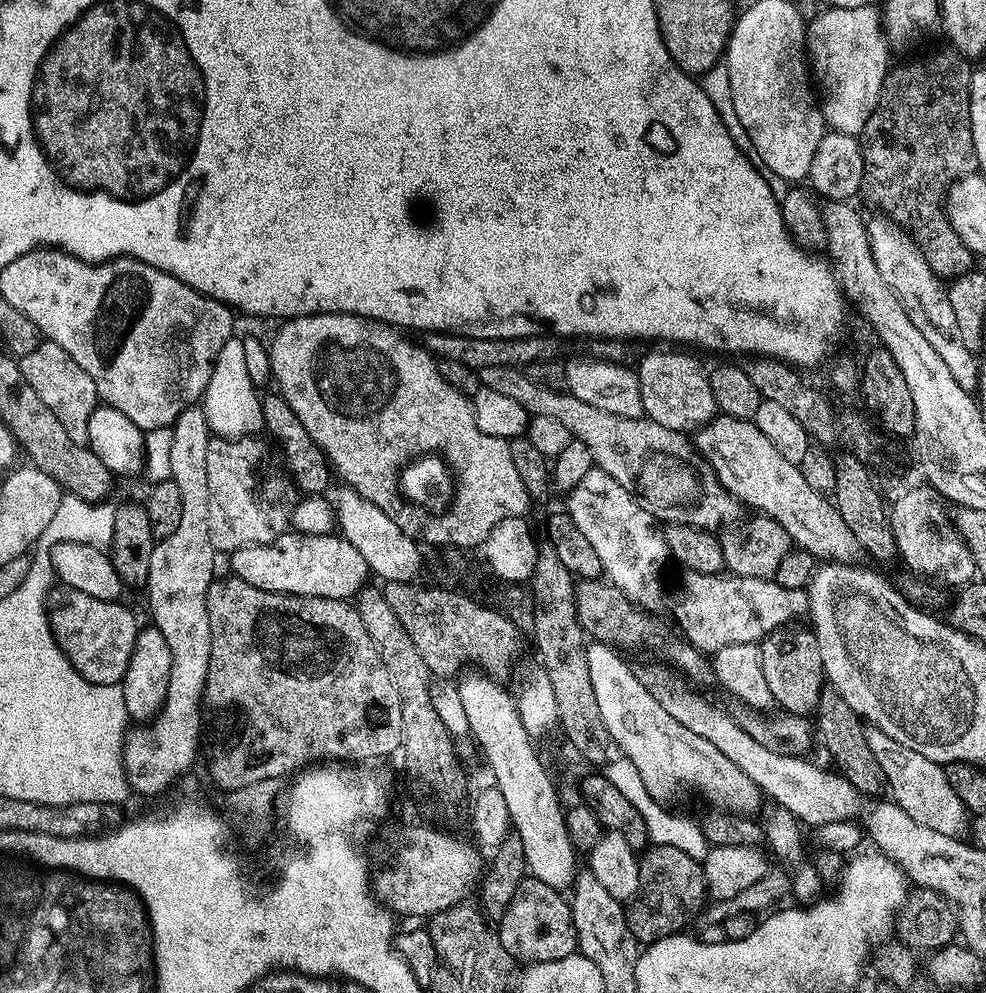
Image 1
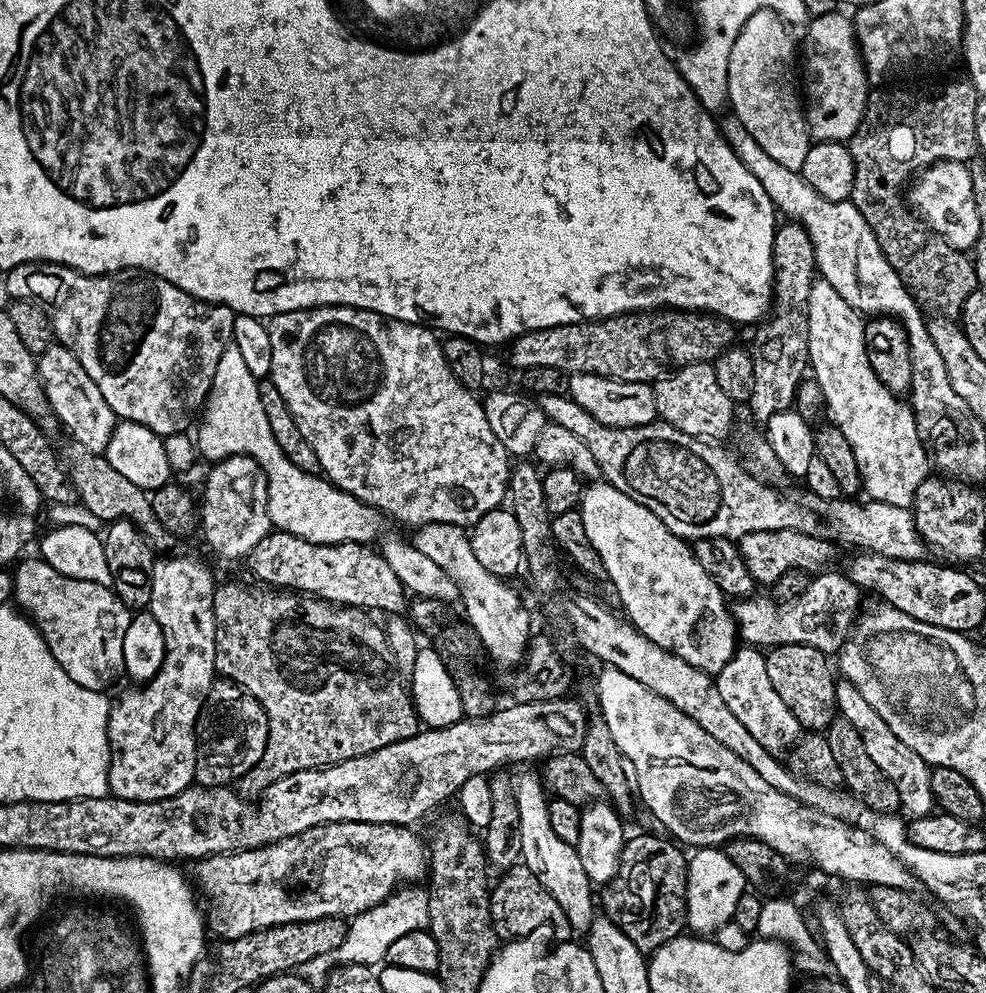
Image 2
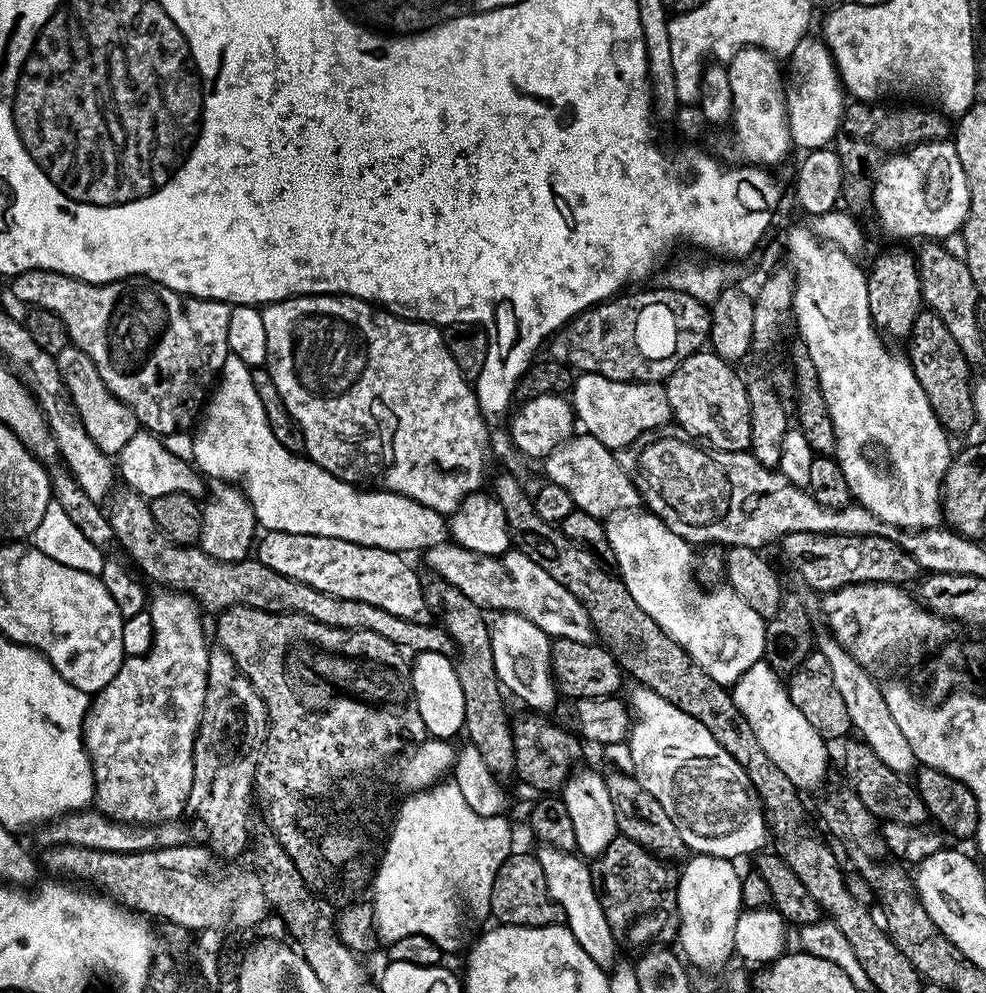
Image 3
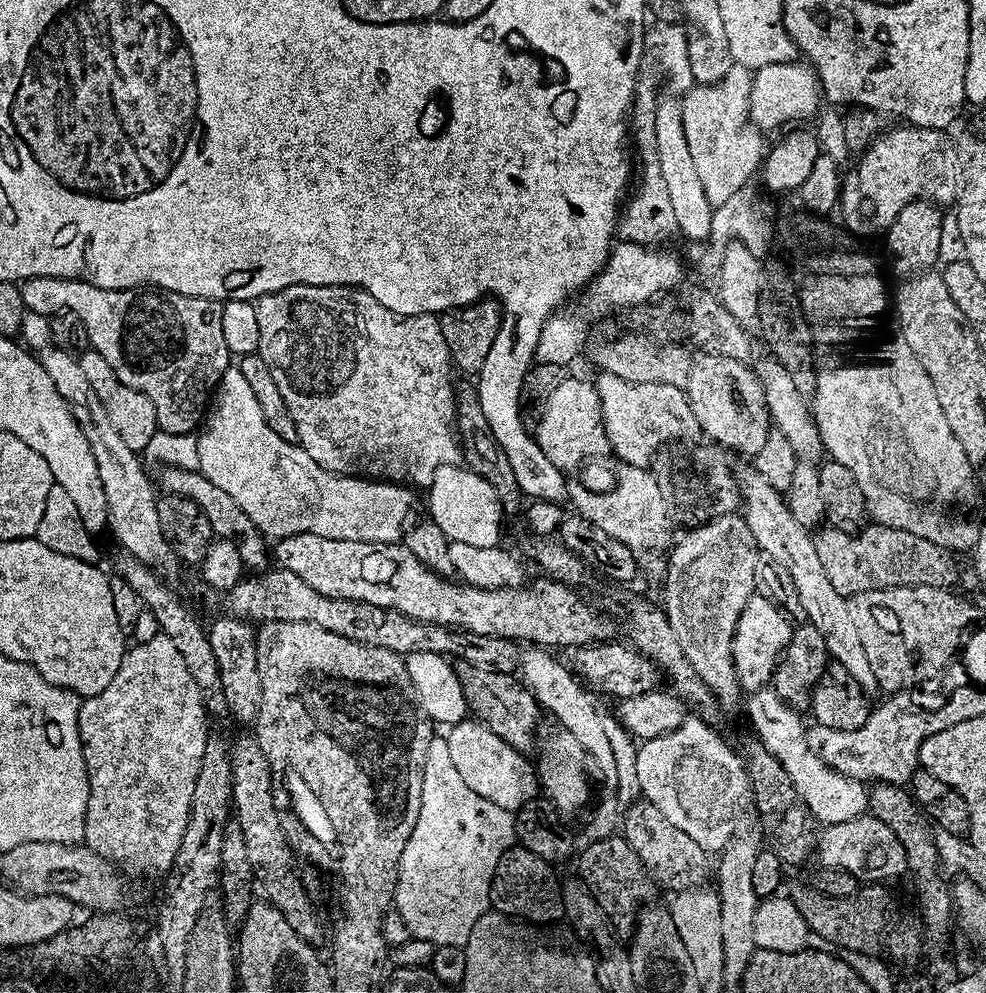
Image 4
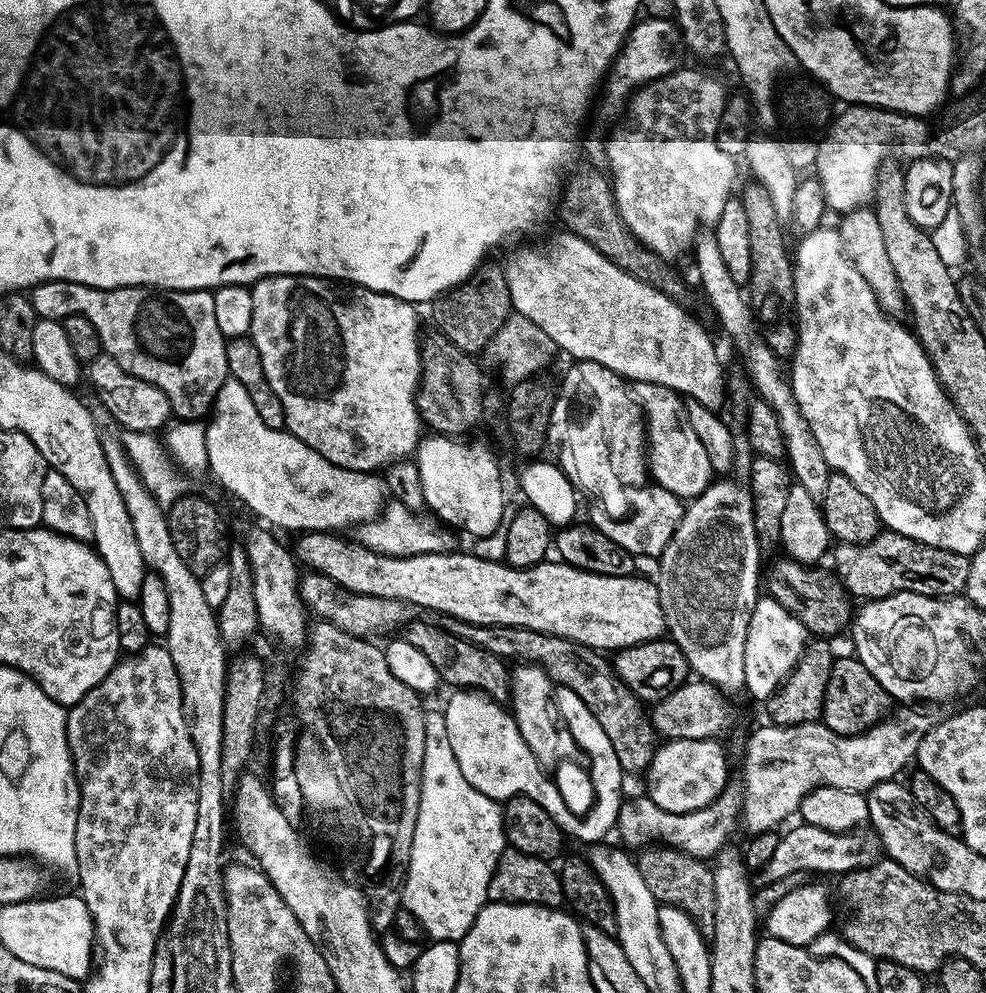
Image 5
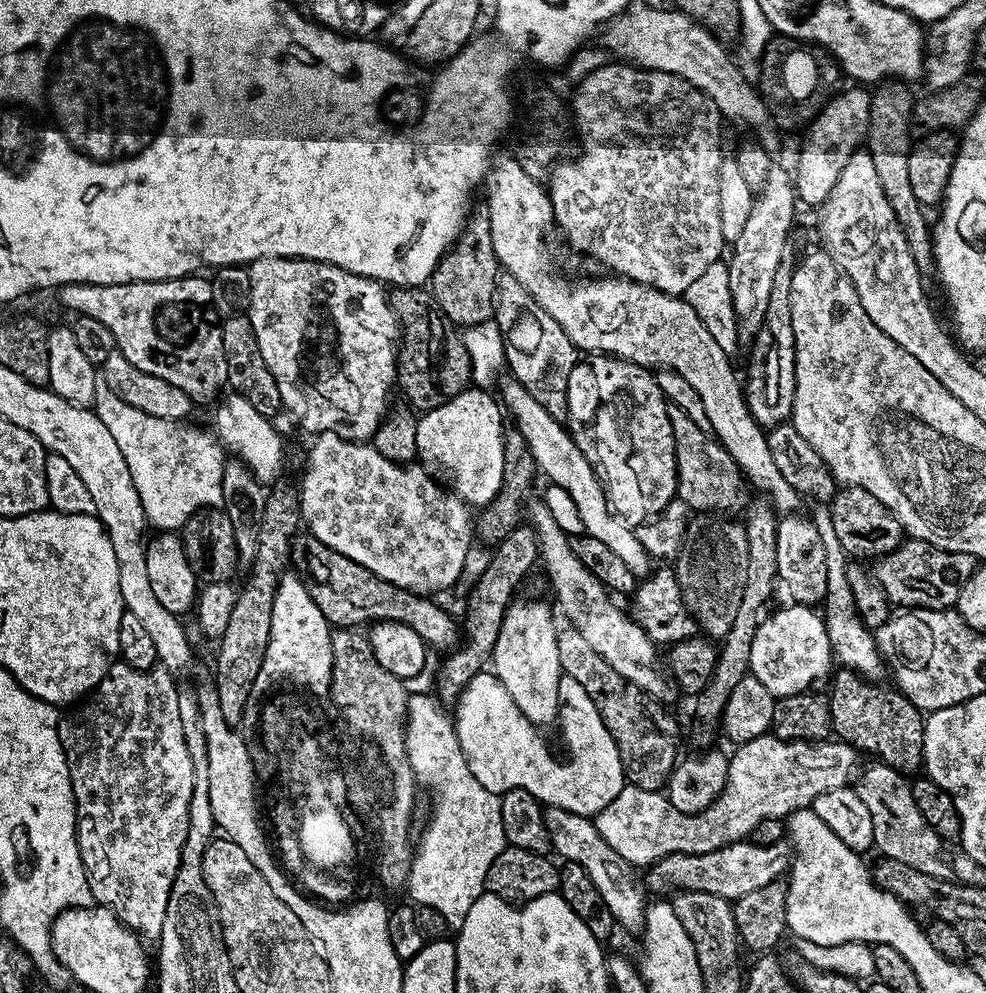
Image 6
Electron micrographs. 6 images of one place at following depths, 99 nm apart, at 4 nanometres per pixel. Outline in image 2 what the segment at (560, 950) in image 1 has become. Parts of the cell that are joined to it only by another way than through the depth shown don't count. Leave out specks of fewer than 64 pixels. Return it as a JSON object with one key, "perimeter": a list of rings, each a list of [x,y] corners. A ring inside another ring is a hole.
{"perimeter":[[[524,863],[515,864],[510,870],[499,873],[500,880],[491,885],[490,918],[501,941],[523,940],[537,935],[539,928],[568,928],[566,914],[562,914],[562,906],[554,902],[550,890],[534,878],[534,870],[530,870]]]}

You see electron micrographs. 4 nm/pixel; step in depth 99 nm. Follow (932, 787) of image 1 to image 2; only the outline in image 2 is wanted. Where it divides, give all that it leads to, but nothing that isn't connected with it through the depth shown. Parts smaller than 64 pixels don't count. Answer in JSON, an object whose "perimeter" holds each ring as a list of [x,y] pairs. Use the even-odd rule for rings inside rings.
{"perimeter":[[[841,679],[836,685],[836,707],[839,715],[854,725],[854,730],[858,730],[862,746],[866,746],[866,754],[870,754],[871,760],[878,765],[878,770],[882,770],[882,774],[886,774],[886,778],[894,782],[894,786],[898,789],[901,809],[912,818],[933,815],[930,765],[918,754],[914,754],[914,750],[910,750],[910,746],[906,746],[906,742],[902,742],[902,738],[898,738],[898,734],[894,734],[894,730],[886,726],[886,722],[882,722],[878,710],[874,710],[874,706],[870,706],[870,702],[866,702],[866,698],[862,698],[862,694],[846,679]]]}

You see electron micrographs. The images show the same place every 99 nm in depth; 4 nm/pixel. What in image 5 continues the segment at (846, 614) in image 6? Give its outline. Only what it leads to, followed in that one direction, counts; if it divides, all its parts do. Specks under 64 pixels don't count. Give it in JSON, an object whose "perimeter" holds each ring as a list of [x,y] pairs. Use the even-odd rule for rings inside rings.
{"perimeter":[[[704,228],[697,233],[693,244],[692,258],[694,258],[696,270],[700,274],[700,282],[704,288],[704,290],[702,289],[703,295],[706,294],[713,310],[716,311],[721,326],[733,338],[737,350],[742,354],[749,374],[747,377],[755,393],[759,399],[766,401],[771,406],[775,417],[778,418],[779,429],[783,434],[785,457],[793,479],[801,484],[816,502],[820,503],[827,493],[827,483],[832,473],[831,468],[823,457],[813,432],[809,429],[809,423],[798,410],[791,381],[785,373],[782,374],[779,357],[776,357],[768,344],[765,343],[763,335],[758,329],[752,306],[745,295],[743,298],[741,285],[734,282],[734,278],[731,277],[730,270],[727,269],[726,262],[723,261],[722,254],[719,253],[716,235],[711,229]]]}

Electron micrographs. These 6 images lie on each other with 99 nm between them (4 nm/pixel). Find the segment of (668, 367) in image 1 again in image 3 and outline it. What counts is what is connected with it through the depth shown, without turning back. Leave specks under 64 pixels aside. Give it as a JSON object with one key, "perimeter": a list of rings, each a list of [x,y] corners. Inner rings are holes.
{"perimeter":[[[701,350],[681,362],[675,372],[668,375],[666,387],[668,401],[675,423],[718,450],[742,452],[750,449],[750,402],[747,383],[735,372],[733,365],[711,350]]]}

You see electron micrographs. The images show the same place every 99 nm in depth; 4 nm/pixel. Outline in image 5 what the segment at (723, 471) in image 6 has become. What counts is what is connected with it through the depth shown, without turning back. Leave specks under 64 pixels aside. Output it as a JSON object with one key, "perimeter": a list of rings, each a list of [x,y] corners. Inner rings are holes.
{"perimeter":[[[639,382],[633,383],[630,391],[632,399],[637,401],[643,412],[644,427],[647,429],[648,471],[651,479],[684,502],[689,502],[702,495],[713,483],[714,473],[710,466],[710,458],[706,455],[706,449],[702,447],[698,434],[694,434],[694,426],[690,426],[688,421],[688,415],[684,409],[685,397],[675,392],[673,388]]]}

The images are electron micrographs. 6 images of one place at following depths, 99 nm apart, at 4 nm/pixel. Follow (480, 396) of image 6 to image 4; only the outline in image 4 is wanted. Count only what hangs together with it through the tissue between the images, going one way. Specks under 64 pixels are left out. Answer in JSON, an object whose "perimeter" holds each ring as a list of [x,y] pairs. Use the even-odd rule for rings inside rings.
{"perimeter":[[[441,465],[434,472],[428,491],[428,516],[450,542],[465,542],[483,549],[499,545],[504,522],[503,508],[497,492],[481,475],[464,466]]]}

